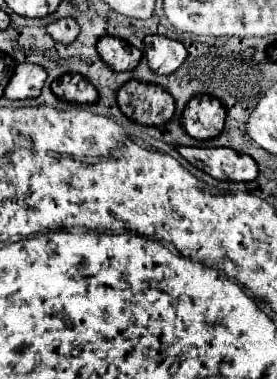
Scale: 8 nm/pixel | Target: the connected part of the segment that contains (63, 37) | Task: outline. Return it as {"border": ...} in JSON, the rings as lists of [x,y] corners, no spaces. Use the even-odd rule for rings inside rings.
{"border":[[[60,18],[46,26],[48,34],[60,44],[72,44],[78,36],[78,24],[74,18]]]}

